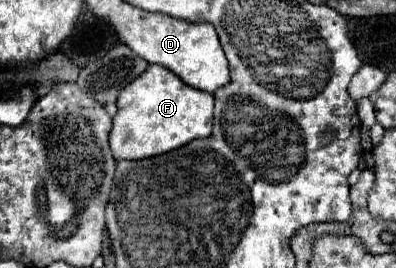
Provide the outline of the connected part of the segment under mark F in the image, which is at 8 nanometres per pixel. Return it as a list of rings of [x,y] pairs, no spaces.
[[[150,65],[118,95],[118,113],[114,115],[110,129],[112,155],[116,161],[148,159],[174,151],[194,139],[210,137],[212,109],[214,97],[210,93],[186,85],[176,73],[162,65]]]

